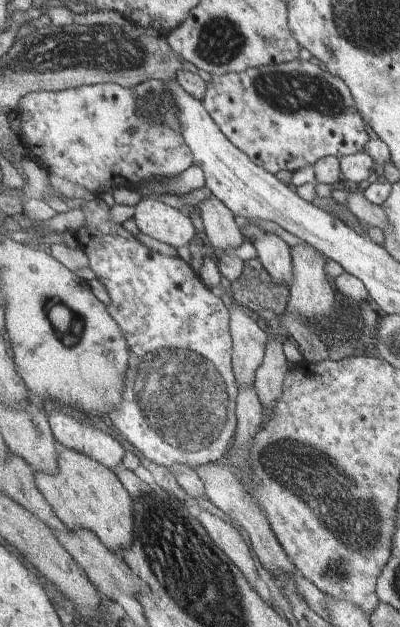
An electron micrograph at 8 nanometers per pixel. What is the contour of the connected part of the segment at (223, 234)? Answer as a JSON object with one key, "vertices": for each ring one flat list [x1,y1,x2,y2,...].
{"vertices":[[210,196,199,205,204,224,203,237,216,249,236,249,246,241,236,224,234,213,216,196]]}

